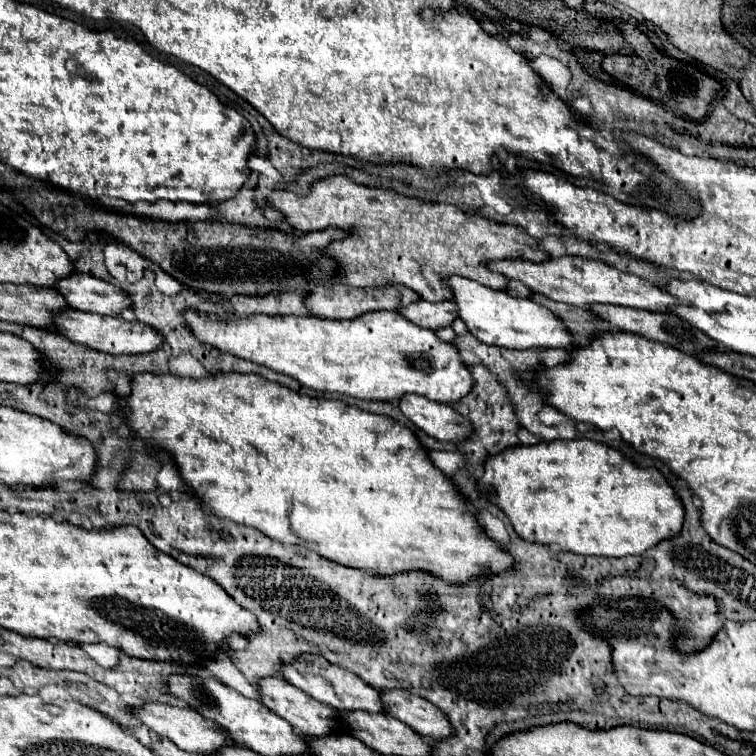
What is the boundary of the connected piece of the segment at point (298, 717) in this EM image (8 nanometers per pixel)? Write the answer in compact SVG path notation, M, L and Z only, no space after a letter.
M264 678L264 680L260 680L260 694L262 694L262 704L264 706L278 712L282 718L286 718L296 730L302 730L302 734L306 734L306 736L320 738L320 736L332 734L340 728L340 712L338 710L334 710L328 704L322 704L322 702L314 700L312 696L298 690L290 682L284 682L280 678Z

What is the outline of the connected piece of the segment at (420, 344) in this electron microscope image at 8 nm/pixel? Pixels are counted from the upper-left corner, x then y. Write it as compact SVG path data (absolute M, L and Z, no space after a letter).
M186 310L186 322L202 342L210 342L222 352L230 352L238 358L252 360L270 370L286 374L300 384L320 390L320 392L338 392L362 400L400 400L404 394L420 394L434 402L452 404L458 402L474 386L474 378L468 366L462 362L458 348L450 342L444 342L436 336L434 330L420 328L400 316L398 312L366 312L354 320L326 320L316 316L246 316L240 320L212 320L198 312Z

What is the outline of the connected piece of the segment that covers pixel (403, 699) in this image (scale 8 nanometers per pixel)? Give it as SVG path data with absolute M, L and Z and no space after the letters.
M390 690L382 694L382 698L386 702L386 714L406 722L424 738L436 742L456 734L446 714L418 694L412 694L408 690Z

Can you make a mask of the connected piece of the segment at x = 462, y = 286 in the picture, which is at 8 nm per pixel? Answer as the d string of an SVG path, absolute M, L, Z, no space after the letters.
M450 278L450 286L454 290L454 304L460 310L460 318L468 324L470 332L486 344L496 344L512 350L576 346L574 336L566 324L546 306L540 306L528 298L512 298L506 292L492 290L468 278Z

